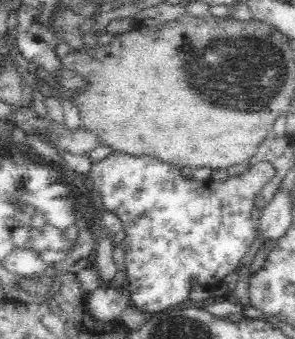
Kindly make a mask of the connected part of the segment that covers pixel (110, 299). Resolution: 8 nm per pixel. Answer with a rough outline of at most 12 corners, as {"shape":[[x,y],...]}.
{"shape":[[102,284],[88,294],[90,313],[118,321],[130,305],[118,288]]}

